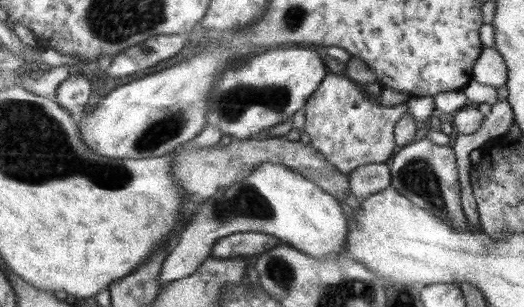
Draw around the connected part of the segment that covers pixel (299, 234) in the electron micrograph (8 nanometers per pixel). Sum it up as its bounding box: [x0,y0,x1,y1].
[159,163,348,288]

